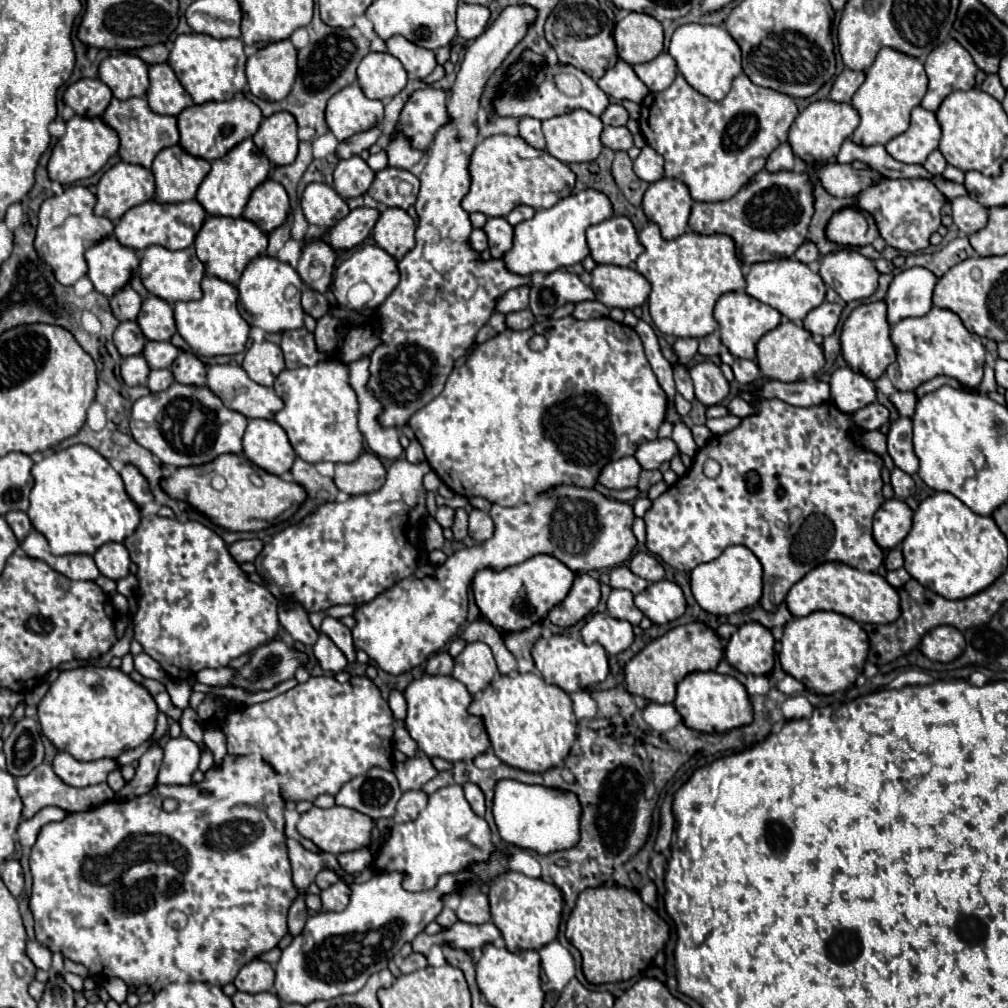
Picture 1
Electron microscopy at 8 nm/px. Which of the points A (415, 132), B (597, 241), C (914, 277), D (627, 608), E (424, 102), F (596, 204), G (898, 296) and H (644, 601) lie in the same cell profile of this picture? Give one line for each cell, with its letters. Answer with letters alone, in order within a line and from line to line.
A E
B
C G
D
F
H

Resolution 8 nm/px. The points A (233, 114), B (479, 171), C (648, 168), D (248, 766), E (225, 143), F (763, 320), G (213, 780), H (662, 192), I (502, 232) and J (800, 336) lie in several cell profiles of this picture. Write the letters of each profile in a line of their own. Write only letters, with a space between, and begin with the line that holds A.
A E
B
C
D G
F
H
I
J

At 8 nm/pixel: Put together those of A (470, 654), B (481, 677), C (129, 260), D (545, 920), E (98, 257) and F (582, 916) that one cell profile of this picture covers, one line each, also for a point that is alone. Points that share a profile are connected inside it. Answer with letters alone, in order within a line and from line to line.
A B
C E
D
F

